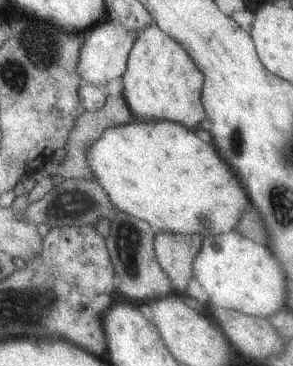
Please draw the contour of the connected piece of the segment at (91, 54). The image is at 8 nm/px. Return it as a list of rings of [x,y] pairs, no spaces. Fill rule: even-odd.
[[[105,22],[105,24],[99,24],[99,26],[83,32],[81,36],[85,38],[85,44],[83,44],[81,62],[79,62],[79,76],[85,80],[85,84],[105,88],[111,80],[123,76],[123,72],[127,70],[129,52],[135,44],[131,30],[123,28],[117,22]]]

